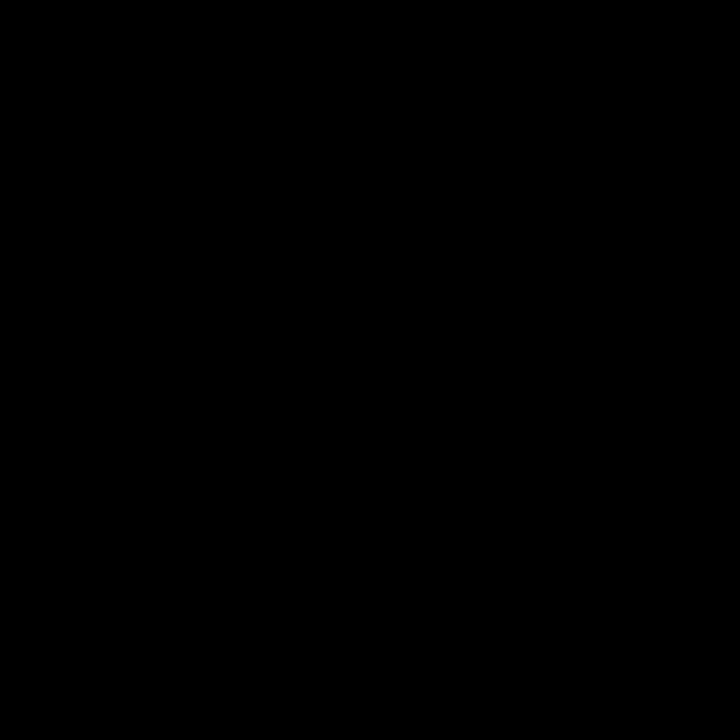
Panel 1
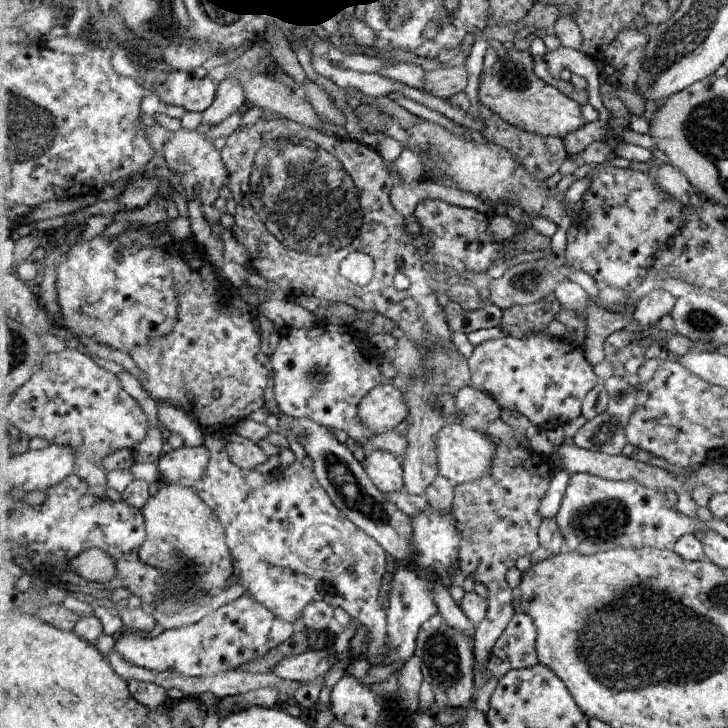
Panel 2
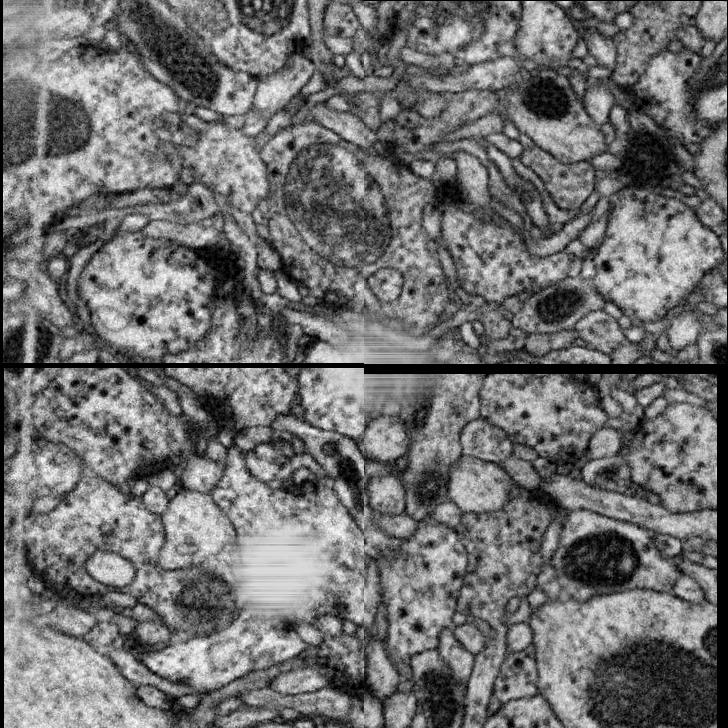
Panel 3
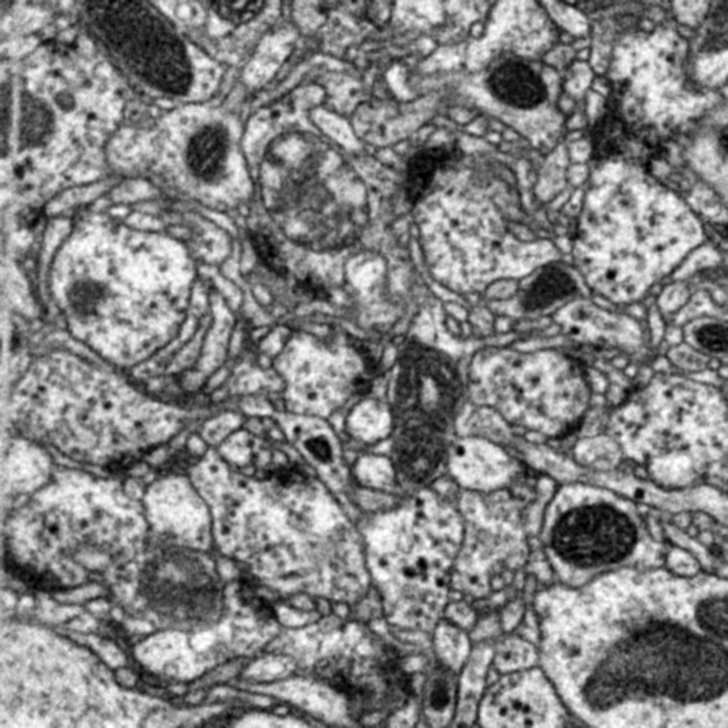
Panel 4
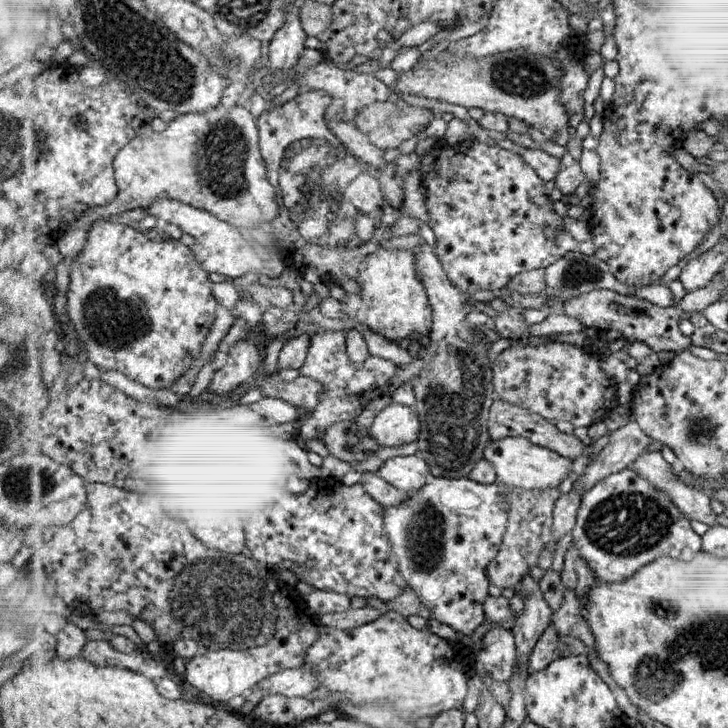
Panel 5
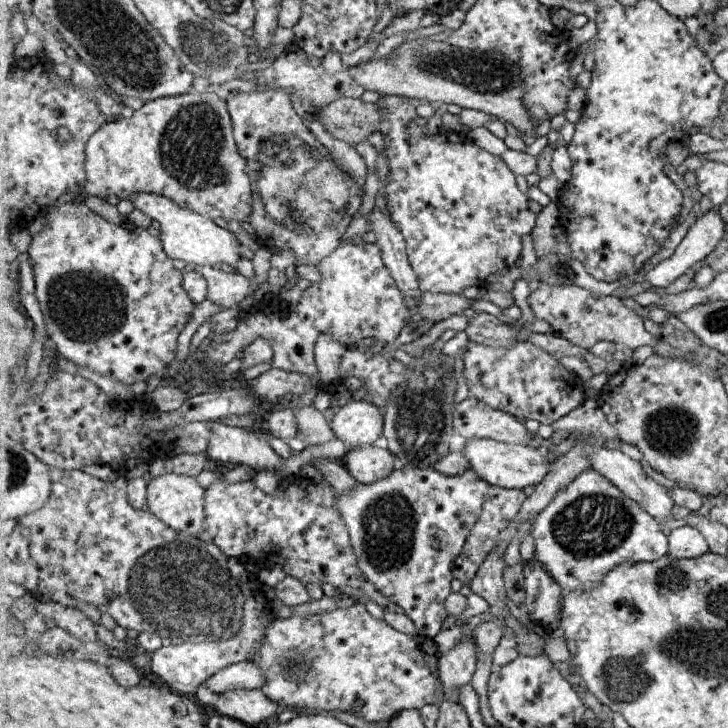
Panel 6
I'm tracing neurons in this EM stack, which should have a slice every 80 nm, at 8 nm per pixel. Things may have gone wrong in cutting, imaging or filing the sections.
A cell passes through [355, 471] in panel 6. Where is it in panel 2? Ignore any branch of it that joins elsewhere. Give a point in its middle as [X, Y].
[386, 471]

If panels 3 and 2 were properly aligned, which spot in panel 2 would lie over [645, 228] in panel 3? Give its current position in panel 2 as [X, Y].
[614, 198]

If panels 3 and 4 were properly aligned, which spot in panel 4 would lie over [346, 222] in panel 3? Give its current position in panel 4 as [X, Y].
[321, 212]

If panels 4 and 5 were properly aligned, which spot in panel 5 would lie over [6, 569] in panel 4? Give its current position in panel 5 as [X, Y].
[46, 591]

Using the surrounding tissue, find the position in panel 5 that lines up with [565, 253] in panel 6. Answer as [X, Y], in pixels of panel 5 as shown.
[594, 254]

